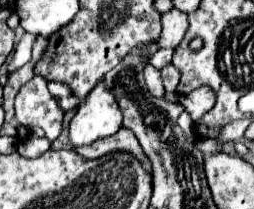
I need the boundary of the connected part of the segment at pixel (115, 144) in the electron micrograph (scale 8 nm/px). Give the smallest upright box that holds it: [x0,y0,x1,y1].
[76,128,152,174]

